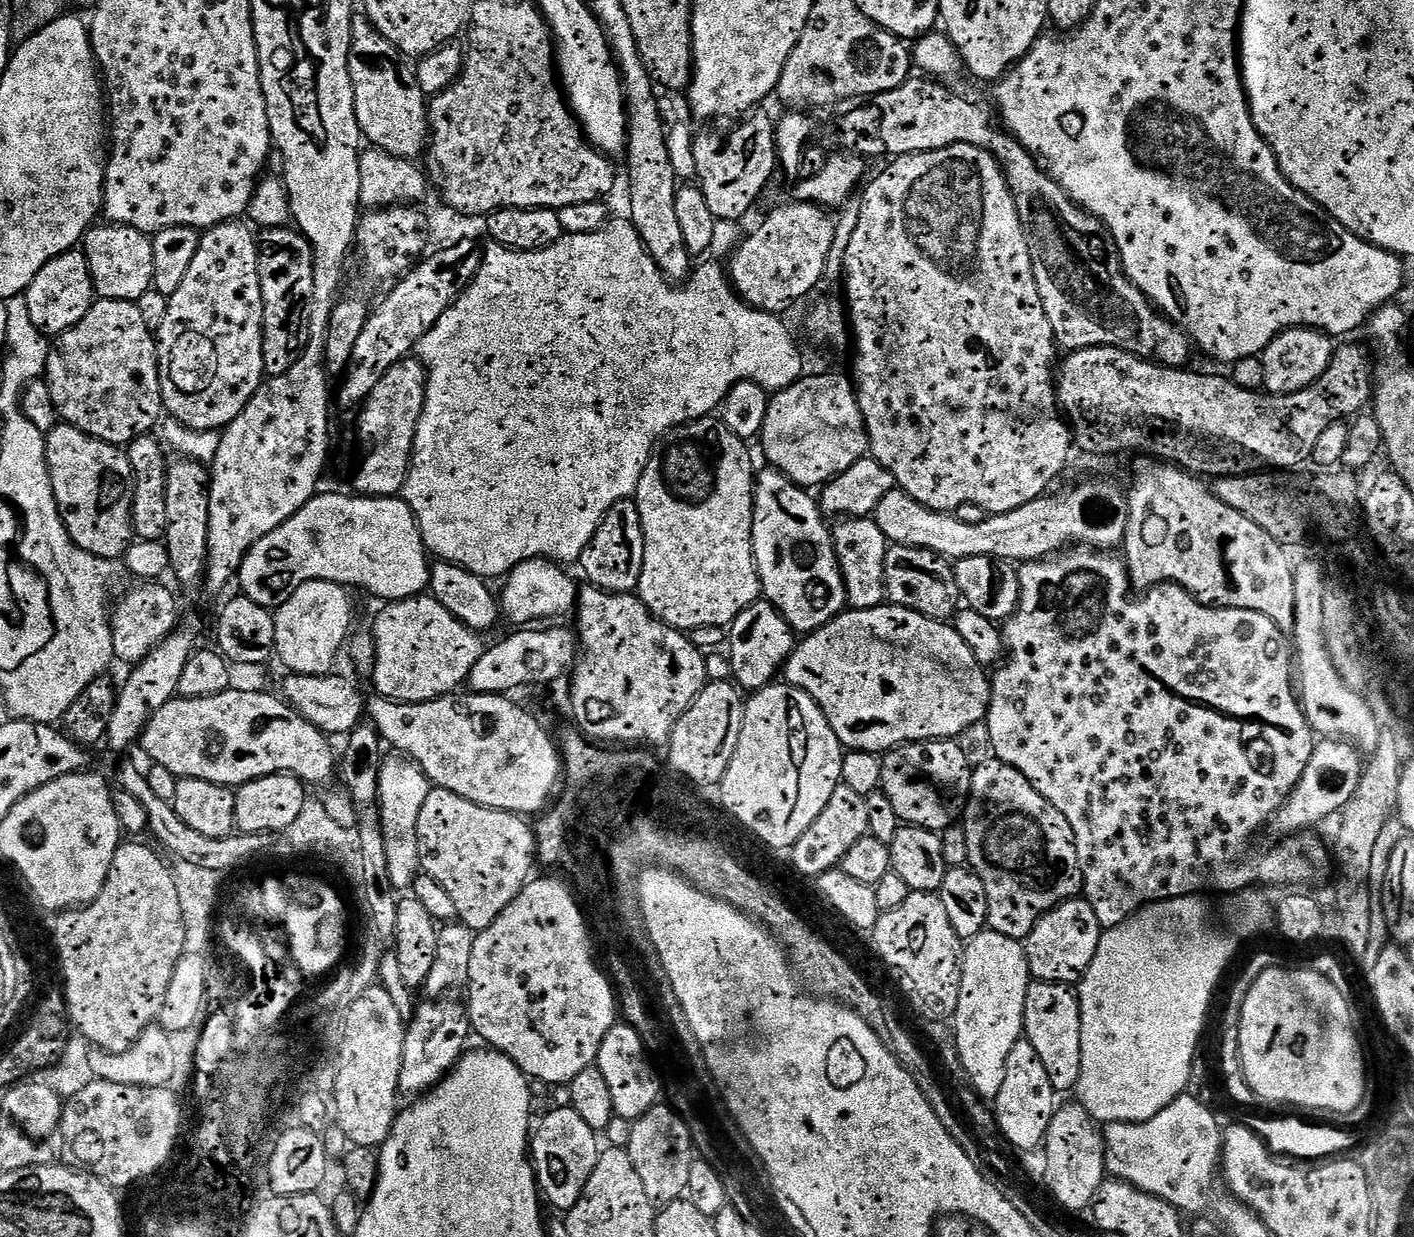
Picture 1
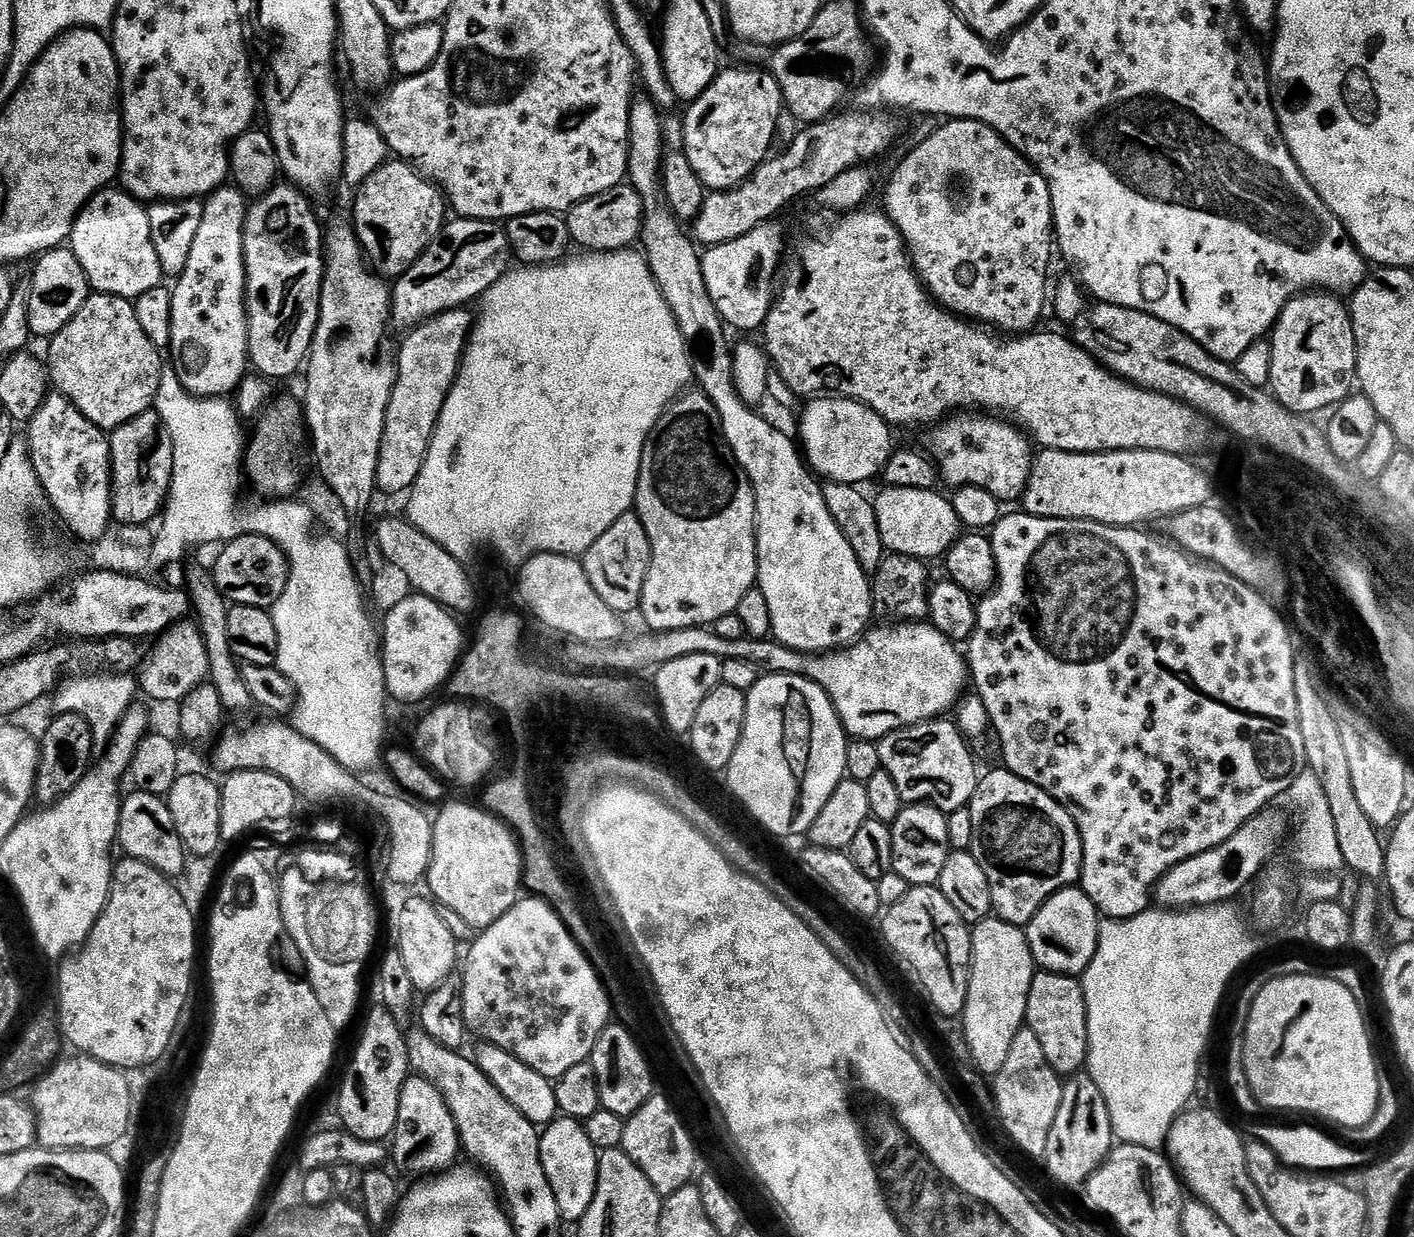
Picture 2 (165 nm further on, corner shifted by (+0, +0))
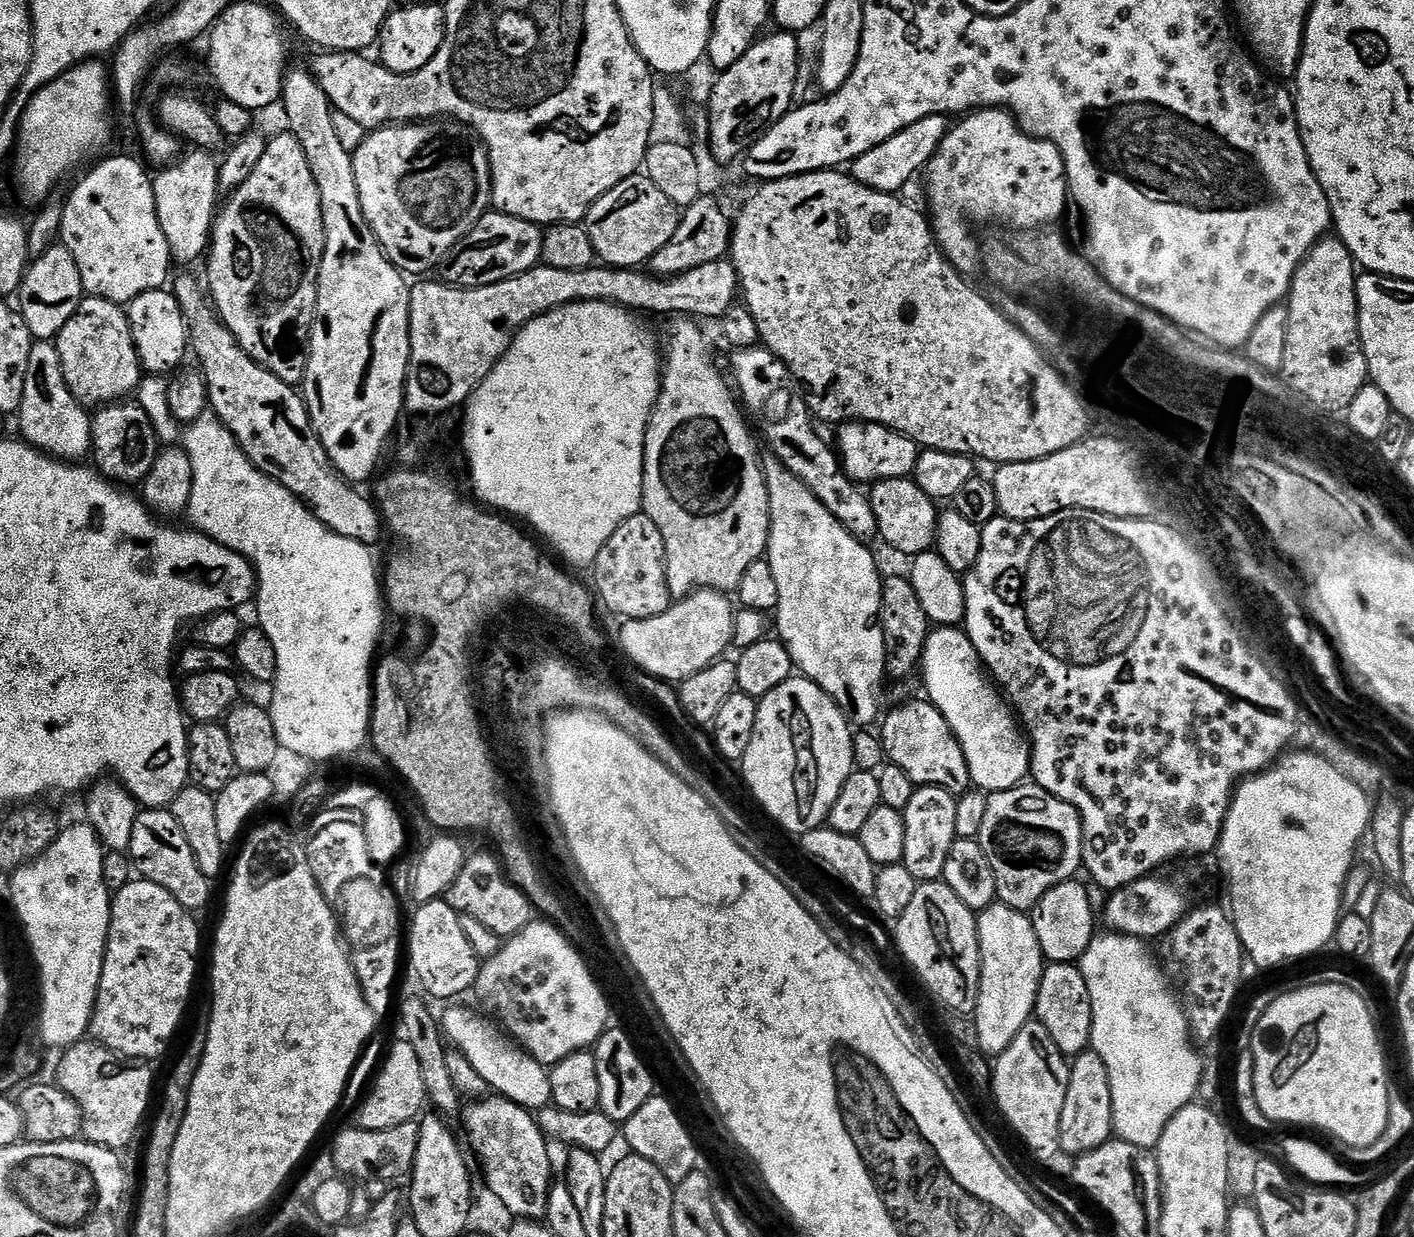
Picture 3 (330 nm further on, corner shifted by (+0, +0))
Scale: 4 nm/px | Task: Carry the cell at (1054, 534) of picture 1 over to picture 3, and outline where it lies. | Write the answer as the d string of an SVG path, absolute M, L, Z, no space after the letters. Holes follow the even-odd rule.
M915 479L875 481L870 488L870 499L879 539L884 539L894 551L913 558L935 545L938 504L919 488Z

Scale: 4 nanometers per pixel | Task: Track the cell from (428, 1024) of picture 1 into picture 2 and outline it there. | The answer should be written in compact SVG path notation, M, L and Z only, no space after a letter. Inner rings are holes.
M411 1075L403 1084L399 1099L398 1122L390 1140L390 1156L398 1169L408 1174L430 1174L447 1171L460 1155L457 1124L441 1092L421 1076Z

